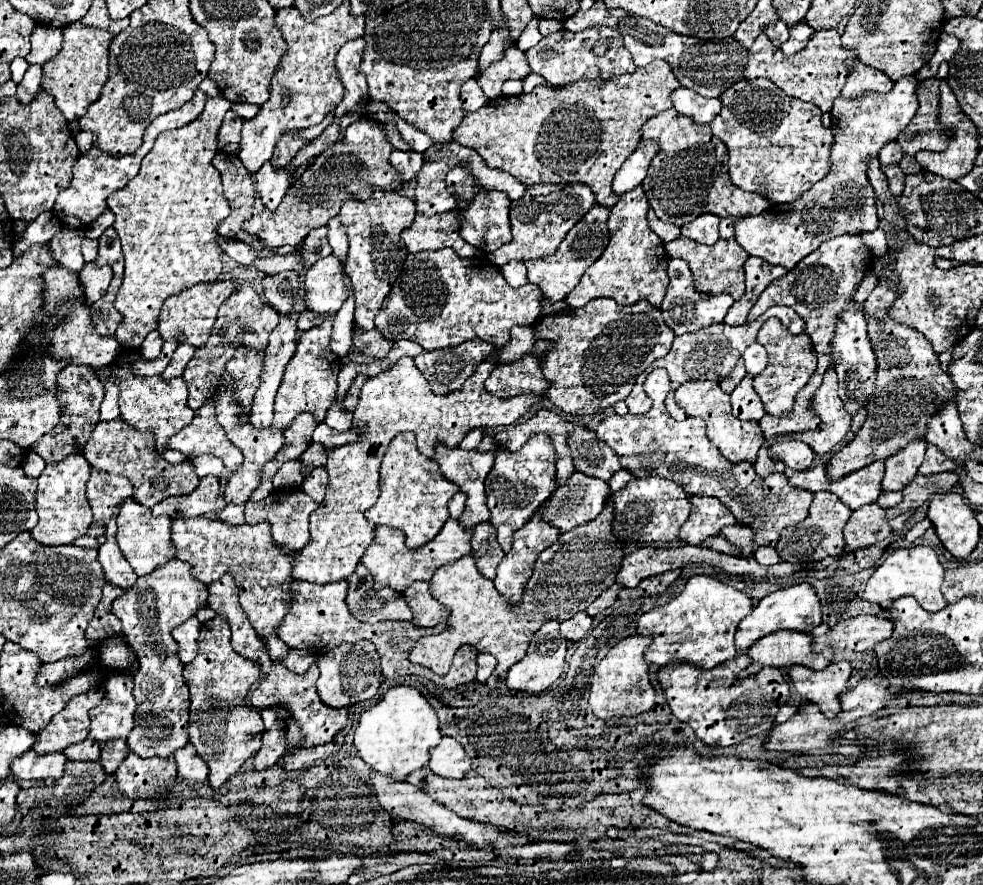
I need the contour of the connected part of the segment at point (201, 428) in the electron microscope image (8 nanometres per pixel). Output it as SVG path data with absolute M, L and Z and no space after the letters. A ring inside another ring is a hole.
M212 398L200 410L196 410L196 416L190 426L170 438L168 446L172 450L180 450L188 458L212 454L224 462L228 472L242 466L242 452L228 440L224 428L216 422Z

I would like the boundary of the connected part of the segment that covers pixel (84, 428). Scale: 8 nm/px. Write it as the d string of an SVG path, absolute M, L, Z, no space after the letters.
M68 364L58 376L58 402L62 408L60 424L34 444L34 452L40 454L46 462L60 462L70 454L82 454L82 446L86 444L94 426L100 420L102 398L104 398L104 386L96 378L96 368L82 364Z

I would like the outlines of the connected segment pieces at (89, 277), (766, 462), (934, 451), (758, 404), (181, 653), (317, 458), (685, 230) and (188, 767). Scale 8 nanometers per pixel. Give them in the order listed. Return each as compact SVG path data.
M88 262L78 276L86 294L86 304L92 304L100 300L102 294L106 294L108 284L112 280L112 270L110 266L96 266L96 262Z
M762 446L762 450L758 452L758 460L756 460L754 468L756 468L758 478L766 478L766 476L770 476L774 472L784 472L786 470L786 466L782 462L776 462L776 460L770 458L766 446Z
M928 446L926 448L926 456L924 456L924 462L920 464L918 468L918 474L936 474L936 472L946 472L946 470L952 470L952 466L960 462L950 462L936 446Z
M744 378L734 388L730 398L732 398L732 412L736 418L759 421L766 414L762 400L758 398L758 394L752 388L752 378Z
M190 618L188 622L176 626L172 630L172 636L178 644L178 658L188 664L196 656L196 640L199 639L199 633L202 624L197 618Z
M314 443L308 447L308 450L300 458L306 466L325 466L326 448L322 444Z
M700 214L698 218L694 218L692 222L684 224L680 228L680 236L686 236L690 240L698 240L704 244L714 244L720 236L718 236L718 222L720 218L716 214Z
M186 744L184 748L180 748L176 754L176 768L178 768L178 774L184 778L184 780L190 780L190 782L204 782L208 778L208 766L206 762L196 754L194 746L192 744Z

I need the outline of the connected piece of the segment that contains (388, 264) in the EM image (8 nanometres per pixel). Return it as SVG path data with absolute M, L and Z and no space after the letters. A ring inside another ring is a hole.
M376 192L366 202L346 198L346 202L342 204L342 212L338 214L338 218L348 234L348 244L350 244L344 268L354 286L354 298L356 298L354 324L362 330L374 328L374 318L384 298L388 296L388 290L392 290L392 284L402 270L408 252L406 246L400 242L400 232L412 224L414 216L416 216L414 202L400 194Z

